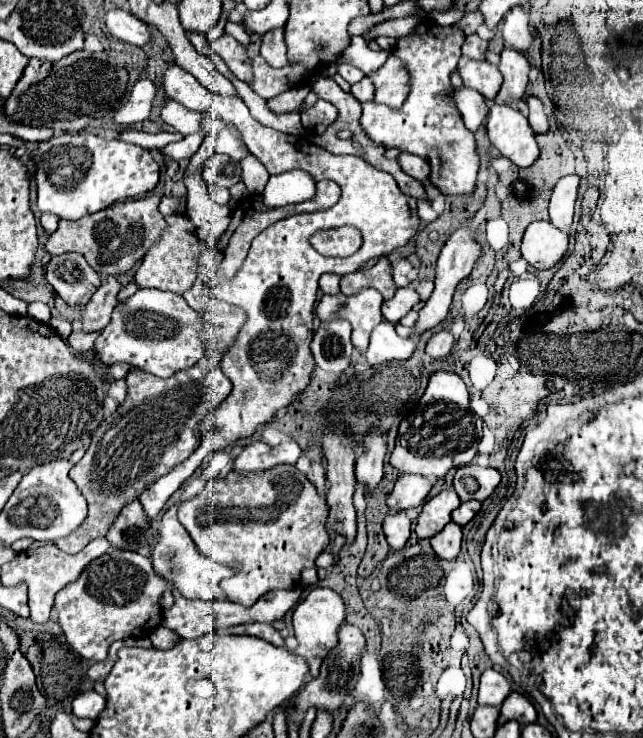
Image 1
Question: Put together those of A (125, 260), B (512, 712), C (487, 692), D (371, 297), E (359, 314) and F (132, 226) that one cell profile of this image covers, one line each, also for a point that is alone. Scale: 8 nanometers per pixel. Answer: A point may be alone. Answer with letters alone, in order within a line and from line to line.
A F
B
C
D E

